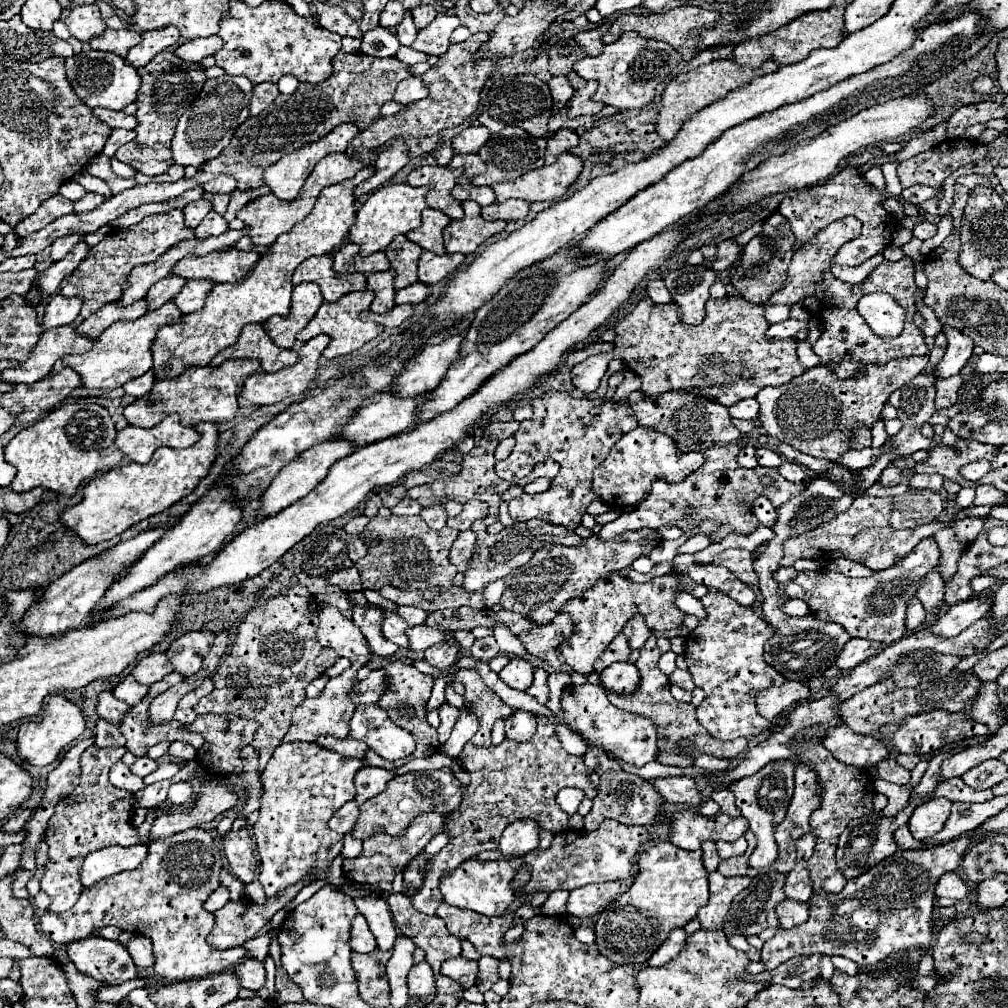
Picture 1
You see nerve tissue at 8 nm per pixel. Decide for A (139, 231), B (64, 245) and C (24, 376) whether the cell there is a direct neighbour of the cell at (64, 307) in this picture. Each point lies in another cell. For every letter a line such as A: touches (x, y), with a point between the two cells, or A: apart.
A: touches (74, 297)
B: apart
C: touches (58, 326)

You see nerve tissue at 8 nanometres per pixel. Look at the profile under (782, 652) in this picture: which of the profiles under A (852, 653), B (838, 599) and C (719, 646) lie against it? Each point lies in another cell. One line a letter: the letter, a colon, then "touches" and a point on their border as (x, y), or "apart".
A: touches (841, 649)
B: touches (819, 617)
C: touches (764, 647)

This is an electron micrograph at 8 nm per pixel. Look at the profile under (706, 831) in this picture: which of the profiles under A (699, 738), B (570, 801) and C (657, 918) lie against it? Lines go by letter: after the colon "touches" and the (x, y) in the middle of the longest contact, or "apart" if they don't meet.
A: apart
B: apart
C: touches (682, 848)

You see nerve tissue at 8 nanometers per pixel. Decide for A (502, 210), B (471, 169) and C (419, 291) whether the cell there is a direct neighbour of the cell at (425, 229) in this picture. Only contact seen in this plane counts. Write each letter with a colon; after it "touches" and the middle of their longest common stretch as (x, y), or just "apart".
A: apart
B: apart
C: apart

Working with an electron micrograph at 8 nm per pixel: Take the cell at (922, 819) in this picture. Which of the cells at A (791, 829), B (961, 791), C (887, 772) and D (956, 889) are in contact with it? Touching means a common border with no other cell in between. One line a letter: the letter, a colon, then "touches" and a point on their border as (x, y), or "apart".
A: apart
B: touches (944, 797)
C: apart
D: apart

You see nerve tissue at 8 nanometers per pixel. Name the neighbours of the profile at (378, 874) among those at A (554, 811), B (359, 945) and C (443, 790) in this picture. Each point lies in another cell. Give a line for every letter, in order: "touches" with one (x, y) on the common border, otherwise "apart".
A: touches (444, 823)
B: apart
C: touches (407, 827)

